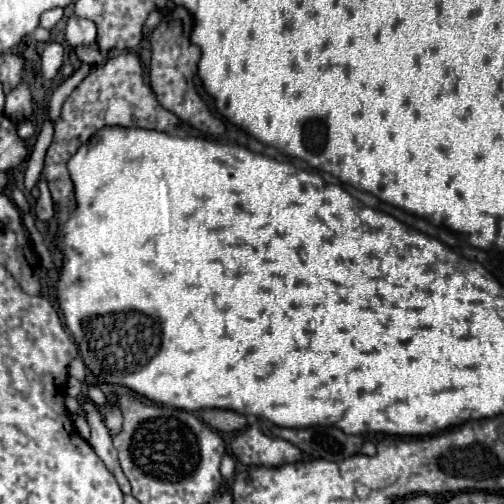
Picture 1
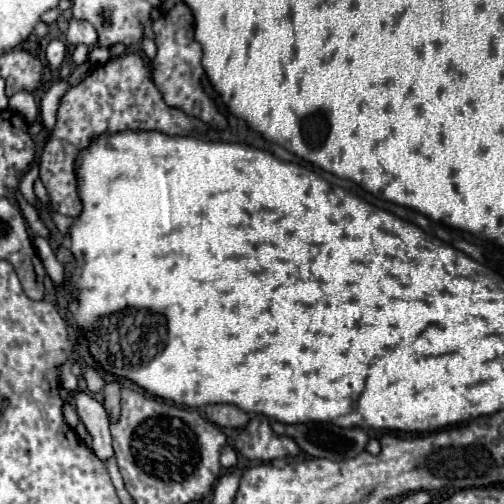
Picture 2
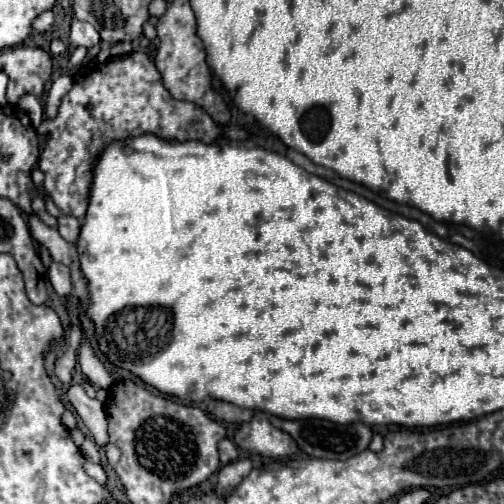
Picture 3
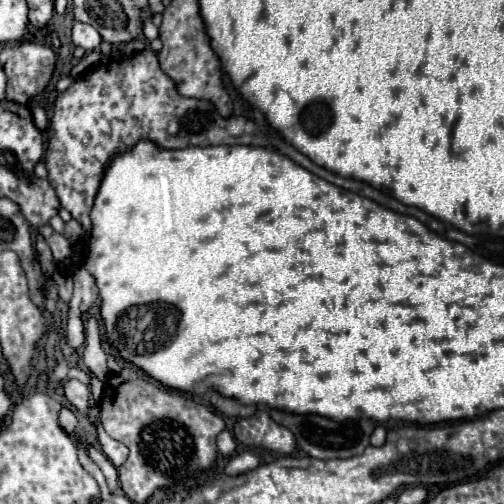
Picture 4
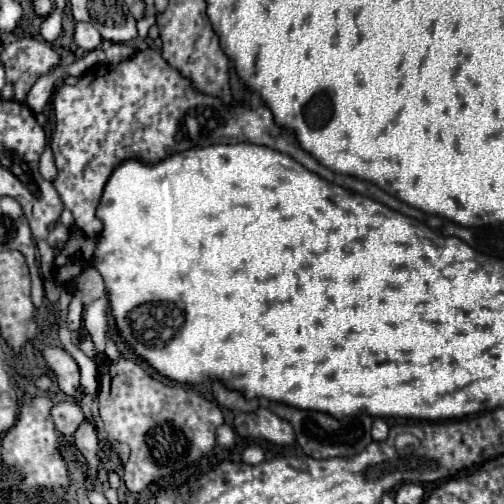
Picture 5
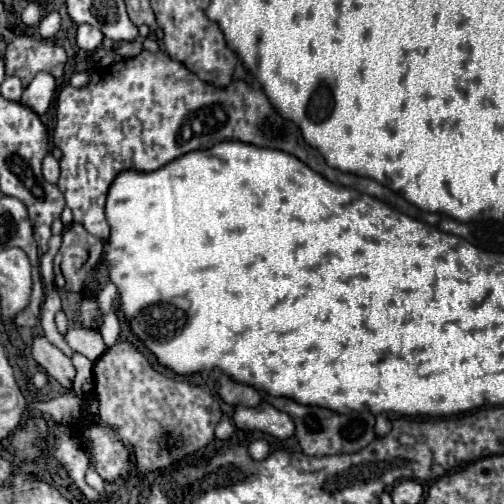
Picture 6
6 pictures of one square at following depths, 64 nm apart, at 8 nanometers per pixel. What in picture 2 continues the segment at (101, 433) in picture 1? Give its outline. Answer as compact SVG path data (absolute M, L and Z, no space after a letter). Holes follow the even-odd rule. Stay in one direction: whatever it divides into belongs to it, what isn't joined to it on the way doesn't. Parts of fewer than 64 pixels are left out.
M76 390L72 394L74 398L74 408L82 420L82 424L86 426L86 430L90 432L92 440L94 440L94 454L100 460L108 460L114 450L112 450L112 438L110 438L110 422L108 422L108 414L106 408L100 400L96 400L92 394L82 394L80 390Z

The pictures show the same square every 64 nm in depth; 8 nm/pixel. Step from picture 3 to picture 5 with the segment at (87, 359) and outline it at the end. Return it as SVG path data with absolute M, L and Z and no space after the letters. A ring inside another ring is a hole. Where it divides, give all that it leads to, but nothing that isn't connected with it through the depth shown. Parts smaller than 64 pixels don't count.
M104 292L102 298L94 300L84 310L84 330L92 336L96 348L100 350L100 356L96 358L96 362L104 360L104 326L106 326L106 320L108 320L108 306L110 306L108 292Z

